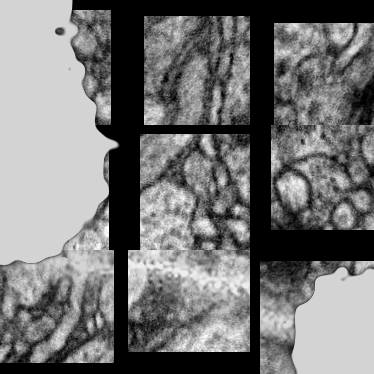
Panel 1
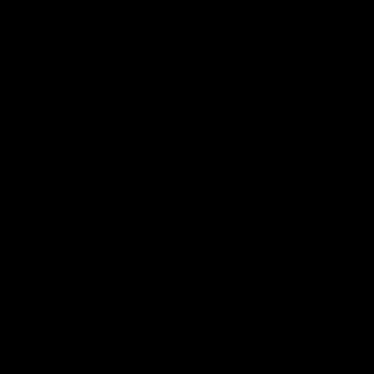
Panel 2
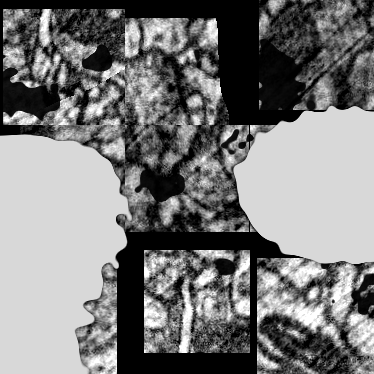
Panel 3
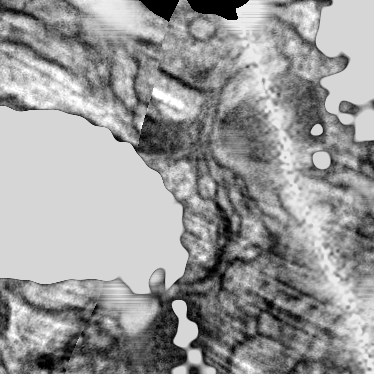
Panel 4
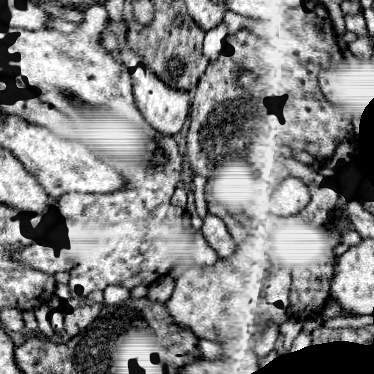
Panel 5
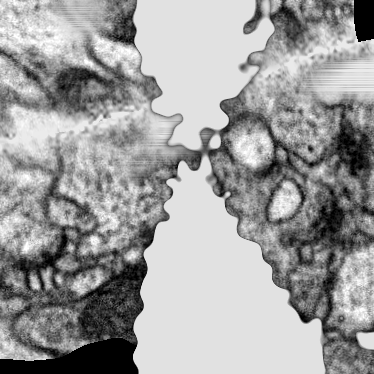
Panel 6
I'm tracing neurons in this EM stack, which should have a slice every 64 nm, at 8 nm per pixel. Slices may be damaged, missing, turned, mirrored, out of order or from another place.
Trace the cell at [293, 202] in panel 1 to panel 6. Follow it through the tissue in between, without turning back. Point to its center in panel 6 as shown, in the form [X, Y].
[250, 142]

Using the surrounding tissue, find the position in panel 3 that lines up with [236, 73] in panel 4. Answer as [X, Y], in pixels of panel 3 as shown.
[201, 290]

